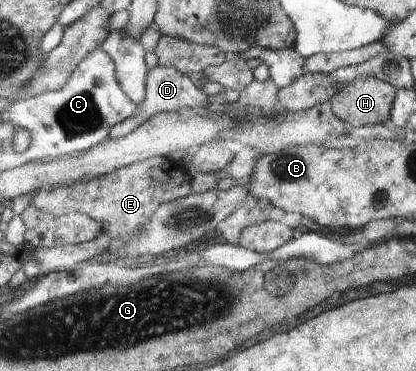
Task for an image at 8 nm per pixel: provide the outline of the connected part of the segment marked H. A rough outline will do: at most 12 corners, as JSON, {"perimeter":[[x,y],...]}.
{"perimeter":[[358,78],[331,101],[352,128],[390,122],[398,88]]}

